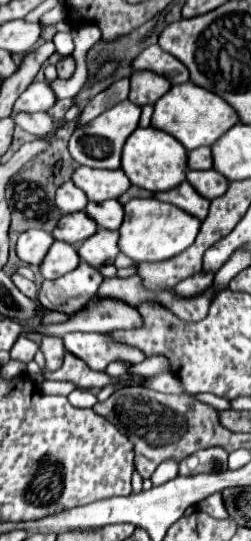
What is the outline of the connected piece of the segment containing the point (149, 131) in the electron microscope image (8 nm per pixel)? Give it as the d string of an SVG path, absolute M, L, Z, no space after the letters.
M152 126L148 128L138 128L132 132L132 136L128 138L128 142L124 144L122 150L122 170L126 172L126 176L130 178L132 184L146 188L150 192L162 192L162 190L170 190L174 186L178 186L180 182L186 180L186 148L172 138L170 134L156 130Z

